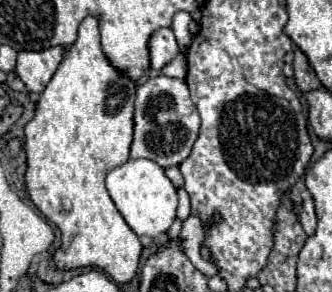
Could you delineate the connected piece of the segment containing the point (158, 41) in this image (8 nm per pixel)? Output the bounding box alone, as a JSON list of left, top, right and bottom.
[149,29,179,69]

